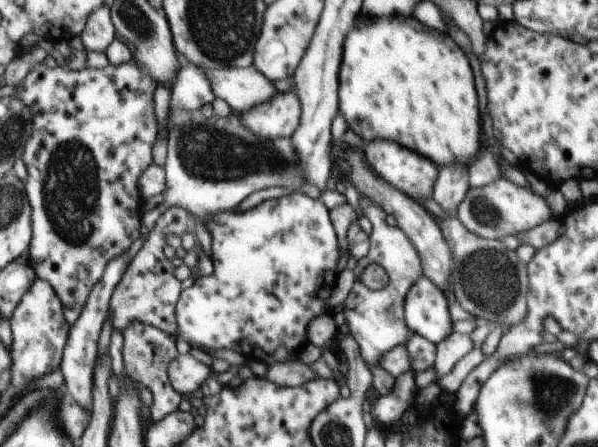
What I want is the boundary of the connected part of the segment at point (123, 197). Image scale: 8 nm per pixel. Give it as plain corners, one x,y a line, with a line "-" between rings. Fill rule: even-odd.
134,58
130,60
130,62
124,62
124,64
116,64
113,66
111,63
108,64
105,68
100,69
83,69
83,70
64,70
64,68
60,68
60,66
54,66
54,68
48,68
48,66
44,66
43,63
36,64
28,75
20,84
18,88
16,88
16,93
19,95
20,100
25,106
28,106
30,110
32,110
32,125
33,125
33,132
31,138
28,140
26,144
22,160
28,169
28,179
24,182
26,183
26,190
27,190
27,198
30,200
31,204
31,231
33,232
33,236
31,238
31,247
28,251
28,256
30,260
30,264
33,266
34,272
38,278
42,278
45,282
51,284
52,287
55,288
56,295
62,300
63,307
65,308
66,313
66,320
69,324
74,324
77,322
78,319
82,316
83,310
86,308
87,302
90,300
91,291
94,287
103,279
103,275
107,271
107,267
110,265
112,258
120,257
130,246
132,246
132,242
136,240
141,234
141,219
140,219
140,190
138,190
138,180
140,180
140,176
150,167
150,164
153,162
152,157
152,149
155,141
157,140
158,136
158,122
155,114
154,109
154,92
157,88
156,78
154,75
151,74
150,71
147,70
146,67
141,65
140,63
136,62

